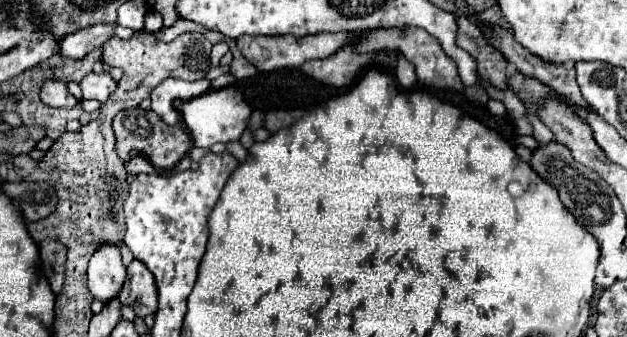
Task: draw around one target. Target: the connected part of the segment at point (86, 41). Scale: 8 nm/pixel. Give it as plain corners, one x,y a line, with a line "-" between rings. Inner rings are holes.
92,24
76,34
68,34
60,44
60,56
80,60
94,48
102,46
108,38
114,36
116,24

